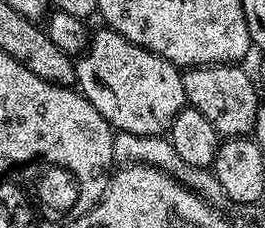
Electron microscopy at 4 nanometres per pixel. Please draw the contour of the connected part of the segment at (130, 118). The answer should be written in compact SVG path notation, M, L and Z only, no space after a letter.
M108 29L100 30L92 32L88 47L76 60L76 86L85 99L91 101L91 105L95 105L95 109L99 109L99 113L103 113L109 126L117 131L139 133L140 135L165 135L182 107L186 106L181 80L182 72L162 55L156 55L127 41L127 37Z

